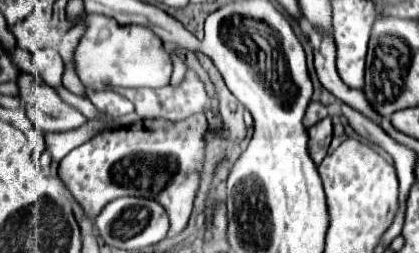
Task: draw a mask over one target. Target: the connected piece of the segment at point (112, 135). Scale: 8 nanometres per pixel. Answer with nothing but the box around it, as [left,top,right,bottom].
[59,113,207,237]

